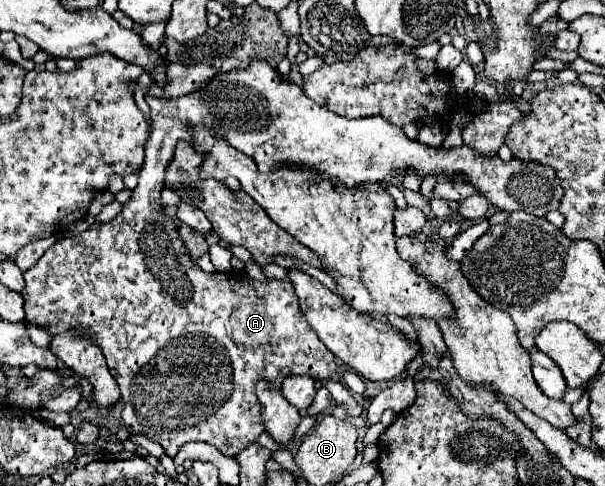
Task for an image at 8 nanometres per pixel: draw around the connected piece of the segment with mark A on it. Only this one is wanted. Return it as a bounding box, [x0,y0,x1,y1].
[22,63,564,457]

